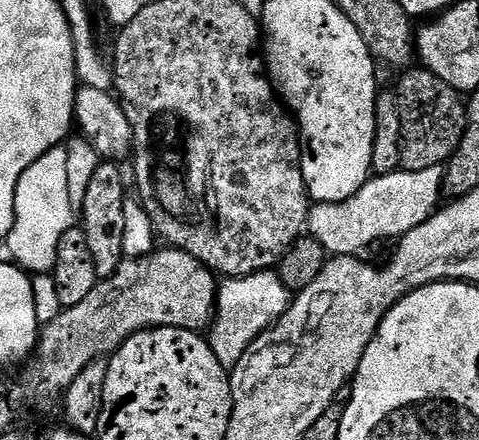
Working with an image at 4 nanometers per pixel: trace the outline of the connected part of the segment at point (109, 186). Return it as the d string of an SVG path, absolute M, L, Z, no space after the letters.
M104 161L94 169L94 177L90 177L90 185L86 185L86 197L78 212L79 222L86 233L86 245L90 248L90 257L94 257L97 280L110 278L126 258L123 251L126 212L124 175L116 167L119 166L115 162Z

